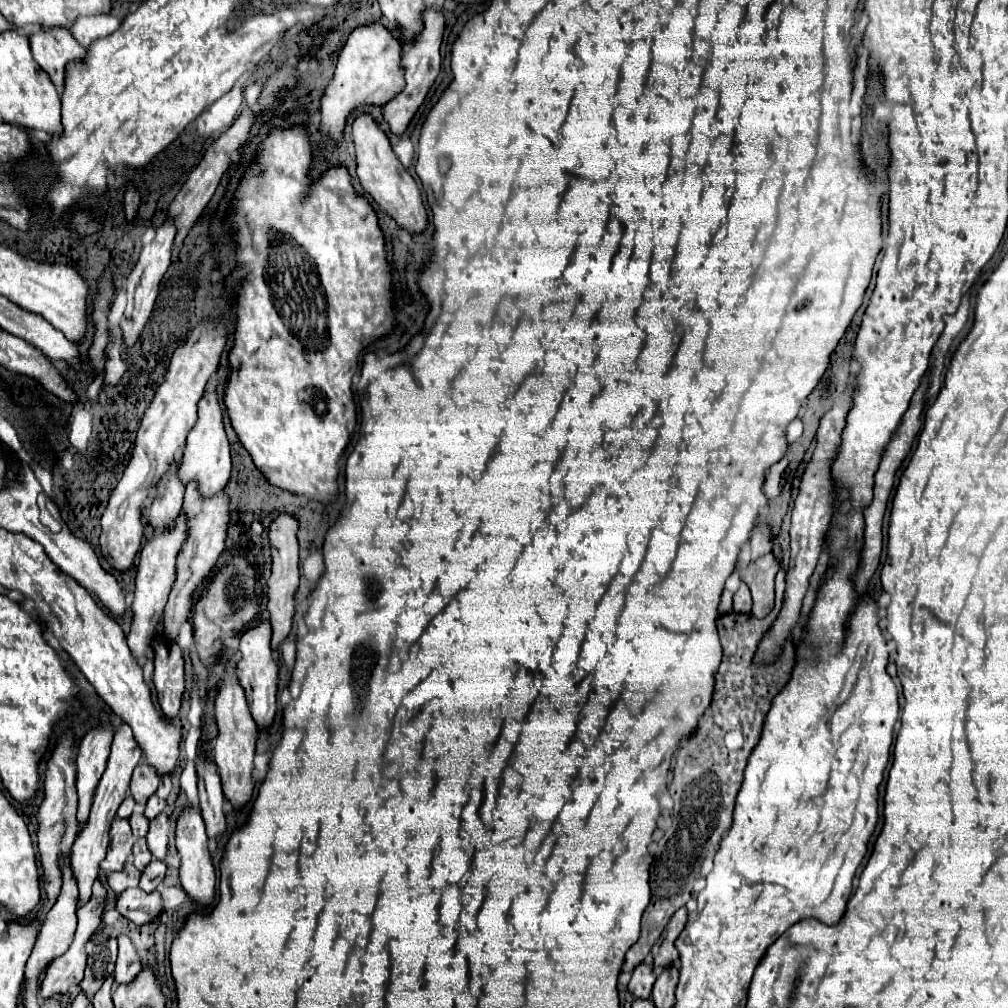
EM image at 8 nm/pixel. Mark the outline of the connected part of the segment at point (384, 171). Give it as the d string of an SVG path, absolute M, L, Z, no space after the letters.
M360 115L352 125L352 139L356 145L356 163L358 163L358 179L360 185L370 193L370 197L378 203L378 207L396 221L400 229L410 235L418 235L428 227L428 213L422 203L420 189L416 181L406 173L398 157L394 155L386 133L370 115Z

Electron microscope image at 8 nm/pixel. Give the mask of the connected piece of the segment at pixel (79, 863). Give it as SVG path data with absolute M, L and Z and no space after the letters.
M122 723L114 733L112 753L110 753L108 767L106 767L106 771L104 771L104 775L100 779L100 785L96 789L96 795L94 795L94 803L92 803L92 809L90 809L90 819L84 825L84 829L80 831L80 835L76 837L76 843L72 847L72 871L74 871L74 877L78 881L78 889L80 889L78 907L88 903L88 899L92 895L92 883L94 883L98 871L100 871L100 861L104 859L106 849L108 849L110 823L116 817L116 811L118 811L120 803L124 801L124 797L128 793L128 783L130 783L132 771L140 763L140 759L142 759L142 751L140 751L138 743L134 741L130 727L126 723Z

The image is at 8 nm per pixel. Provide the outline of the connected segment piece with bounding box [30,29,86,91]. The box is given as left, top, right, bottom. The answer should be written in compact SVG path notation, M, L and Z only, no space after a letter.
M40 29L30 39L34 61L48 73L52 83L62 91L66 67L72 61L80 61L86 49L78 45L68 29Z

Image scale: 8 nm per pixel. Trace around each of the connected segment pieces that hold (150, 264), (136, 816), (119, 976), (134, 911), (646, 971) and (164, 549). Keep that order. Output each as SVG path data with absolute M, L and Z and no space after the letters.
M166 219L160 227L156 227L156 237L152 243L144 245L142 253L140 253L140 259L136 263L136 267L132 269L132 273L128 275L128 283L126 283L126 289L128 289L128 305L126 305L126 311L120 319L120 327L122 327L122 333L124 333L124 343L126 347L134 345L152 313L152 307L154 307L154 301L158 297L158 289L160 289L160 279L162 275L166 273L168 265L170 265L170 257L172 257L172 249L174 249L174 239L176 239L176 225L172 219Z
M132 813L132 817L128 819L130 825L132 825L132 833L134 837L146 837L148 833L148 819L142 815L142 813Z
M126 935L118 937L118 945L120 945L120 951L118 951L118 963L114 969L114 977L116 977L116 983L128 983L142 969L142 963L136 953L136 947Z
M136 887L132 891L120 893L114 909L122 917L130 919L132 923L146 925L146 923L152 923L164 911L164 903L162 903L162 895L158 891L144 893L142 889Z
M640 963L640 965L632 971L632 979L630 979L628 991L630 991L636 999L650 999L654 981L656 981L656 975L654 975L652 967L648 967L646 963Z
M184 511L178 513L172 527L166 527L164 531L156 531L154 537L144 545L136 575L136 591L134 591L134 619L132 619L132 631L128 635L128 645L132 653L142 659L146 655L146 649L150 647L152 635L156 633L156 627L160 625L164 605L168 601L172 583L176 581L176 555L180 553L180 547L184 547L184 539L188 537L188 521L184 519Z

